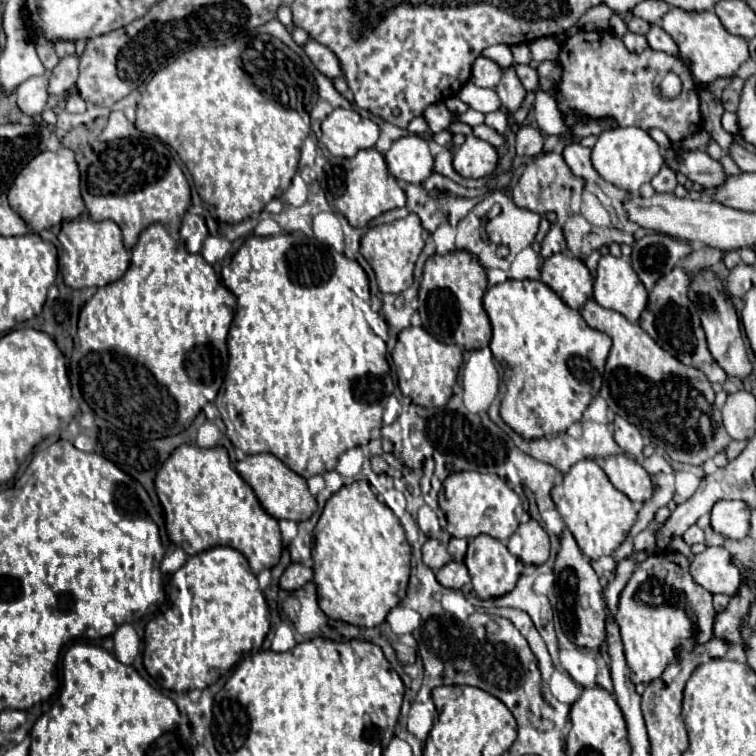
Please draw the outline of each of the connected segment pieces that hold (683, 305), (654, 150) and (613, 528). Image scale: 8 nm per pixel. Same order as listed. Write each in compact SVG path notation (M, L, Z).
M676 266L670 274L662 276L654 284L654 288L650 290L648 308L644 312L644 318L640 318L640 326L648 334L652 334L652 338L656 340L656 344L660 344L672 356L676 356L676 360L680 360L682 364L688 364L692 368L702 370L710 382L720 382L722 384L728 376L716 364L716 360L712 358L712 354L708 350L706 336L704 336L704 330L700 326L698 312L696 312L694 304L686 296L686 292L688 292L688 278L690 276L688 276L686 270L682 270L682 266Z
M612 128L598 136L596 146L592 148L592 164L604 180L636 194L642 184L650 182L660 172L664 158L660 146L642 128Z
M596 460L576 462L564 474L562 484L556 484L552 488L552 500L568 530L576 538L580 550L592 560L598 560L600 556L610 556L624 542L638 514L638 506L626 494L614 488L614 484L608 480Z

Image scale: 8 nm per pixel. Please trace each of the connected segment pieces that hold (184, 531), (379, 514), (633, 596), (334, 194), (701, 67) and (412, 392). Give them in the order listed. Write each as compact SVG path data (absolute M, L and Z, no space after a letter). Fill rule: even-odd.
M184 444L176 448L156 474L156 494L166 514L170 540L194 556L214 546L230 546L242 552L254 574L278 564L282 536L278 520L258 502L254 490L232 468L226 448L198 448Z
M366 480L342 486L332 494L314 528L314 584L318 588L318 604L328 618L348 622L352 626L374 628L386 620L386 614L402 602L410 578L410 544L396 514L374 496Z
M664 550L642 560L626 582L614 616L632 682L648 684L658 678L664 668L676 660L678 644L686 650L694 650L696 644L706 644L712 638L714 618L712 594L692 580L684 554Z
M376 148L360 150L354 158L328 158L326 198L328 198L330 206L338 208L338 212L348 218L350 226L356 226L356 228L368 224L372 218L376 218L388 210L402 208L406 204L404 190L390 176L384 156Z
M672 8L662 18L662 28L674 38L680 48L680 58L688 64L692 76L704 84L710 84L716 78L730 78L736 74L742 62L748 60L748 42L742 36L730 34L718 16L710 10L688 12L682 8Z
M408 326L398 334L392 360L396 366L402 394L410 396L410 400L418 406L438 408L438 406L444 406L452 396L452 386L456 384L458 370L462 364L462 350L458 346L448 346L438 342L420 326L418 328Z

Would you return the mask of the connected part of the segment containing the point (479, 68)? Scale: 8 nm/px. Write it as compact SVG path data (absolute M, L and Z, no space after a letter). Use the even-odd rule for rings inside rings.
M476 58L476 62L472 64L472 78L470 78L476 86L484 86L484 88L494 88L500 80L500 68L496 62L488 60L488 58Z

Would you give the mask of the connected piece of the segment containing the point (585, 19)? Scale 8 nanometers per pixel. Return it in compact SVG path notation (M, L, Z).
M604 4L594 6L578 20L578 28L582 28L582 30L606 30L610 16L612 16L612 10L608 6L604 6Z

